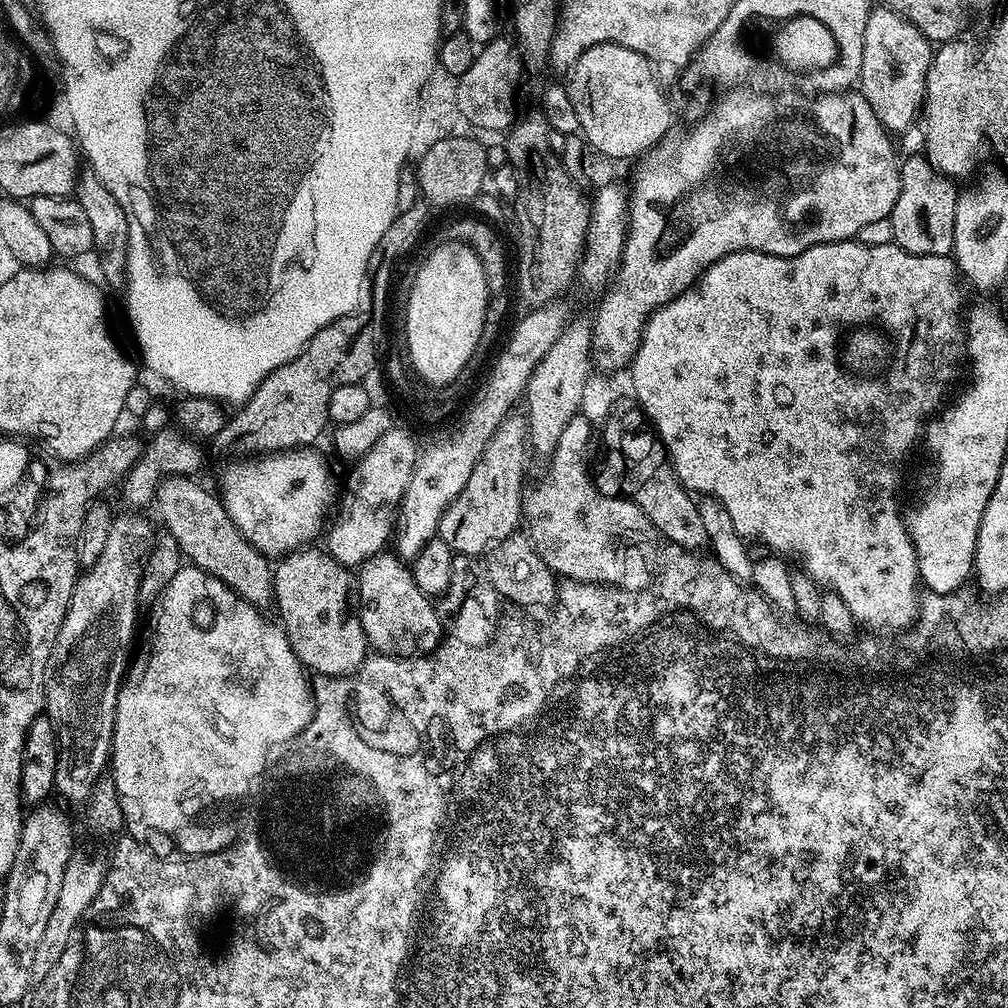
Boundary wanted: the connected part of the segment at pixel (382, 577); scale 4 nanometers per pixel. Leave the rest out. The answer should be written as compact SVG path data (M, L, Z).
M385 550L358 568L358 611L368 643L386 656L423 656L440 647L446 628L433 601L415 584L411 567Z

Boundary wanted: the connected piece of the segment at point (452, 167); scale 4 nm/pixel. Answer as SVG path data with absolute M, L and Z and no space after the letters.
M472 134L465 136L446 137L440 142L435 142L425 156L415 165L417 181L420 183L421 197L429 205L437 204L440 208L452 208L455 204L464 204L467 200L472 200L480 192L480 187L485 187L490 176L490 163L488 164L488 152L475 140Z

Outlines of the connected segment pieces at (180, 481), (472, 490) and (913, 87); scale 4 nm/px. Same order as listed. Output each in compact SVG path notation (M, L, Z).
M167 476L160 483L156 491L154 508L160 511L160 520L164 523L163 531L174 538L180 547L180 555L189 565L198 567L203 572L209 572L214 578L221 580L230 590L234 590L246 602L254 607L264 610L274 600L272 591L273 565L265 553L260 552L240 533L236 523L230 518L230 514L224 508L223 499L216 496L208 488L199 484L199 479L190 476Z
M509 414L484 447L484 453L470 474L470 482L462 486L462 494L450 502L440 519L438 536L446 541L453 553L464 558L480 558L489 550L513 535L522 524L524 488L524 463L530 457L528 447L528 422L523 415Z
M874 7L866 23L858 91L870 102L870 110L874 110L888 133L904 132L915 120L917 123L924 106L924 87L933 55L933 45L906 18L889 8Z

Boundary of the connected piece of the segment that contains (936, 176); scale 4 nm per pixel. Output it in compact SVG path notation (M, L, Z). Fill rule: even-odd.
M917 154L909 160L905 159L900 166L898 202L894 202L890 217L894 243L910 254L952 256L957 195L957 185L941 175L923 155Z

